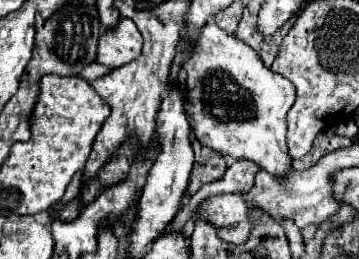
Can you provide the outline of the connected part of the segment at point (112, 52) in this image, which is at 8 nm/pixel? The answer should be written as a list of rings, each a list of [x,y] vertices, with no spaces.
[[[127,17],[119,21],[119,25],[99,39],[99,55],[97,63],[109,65],[109,67],[121,67],[141,55],[143,47],[143,35],[135,27],[135,23]]]

